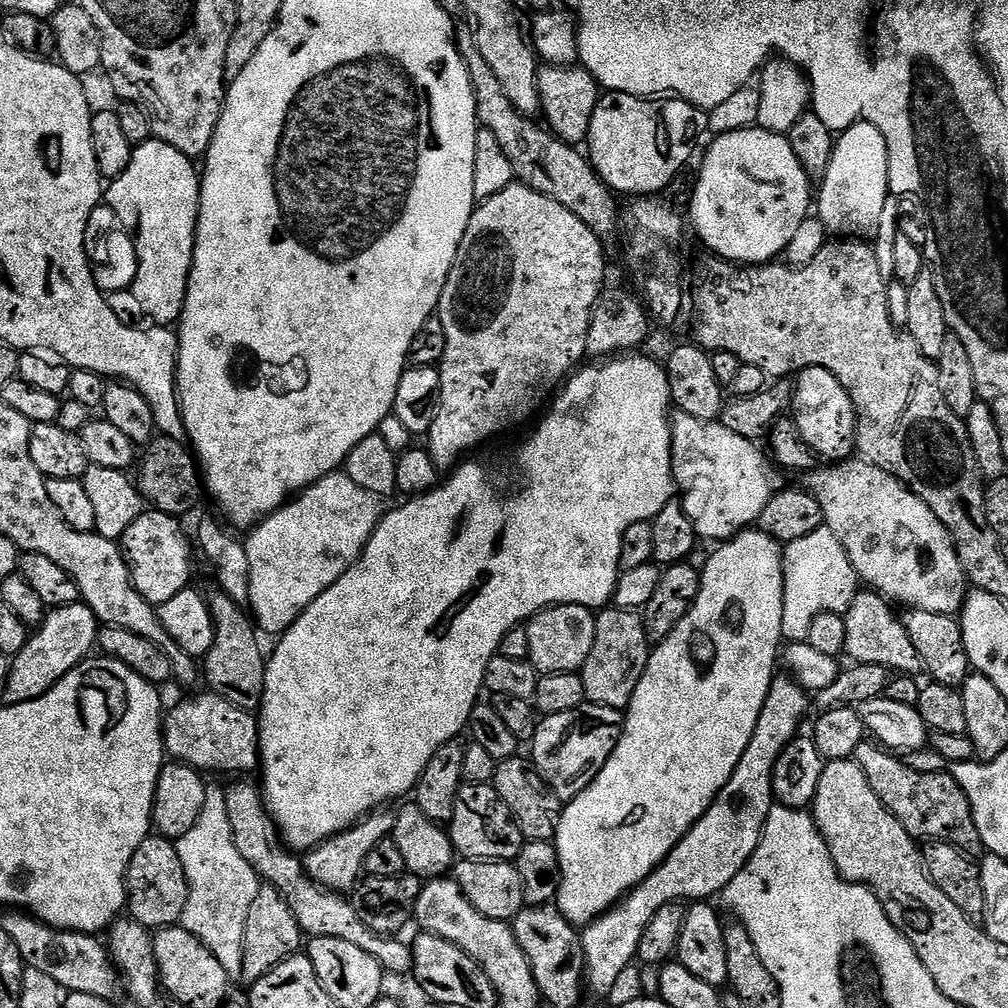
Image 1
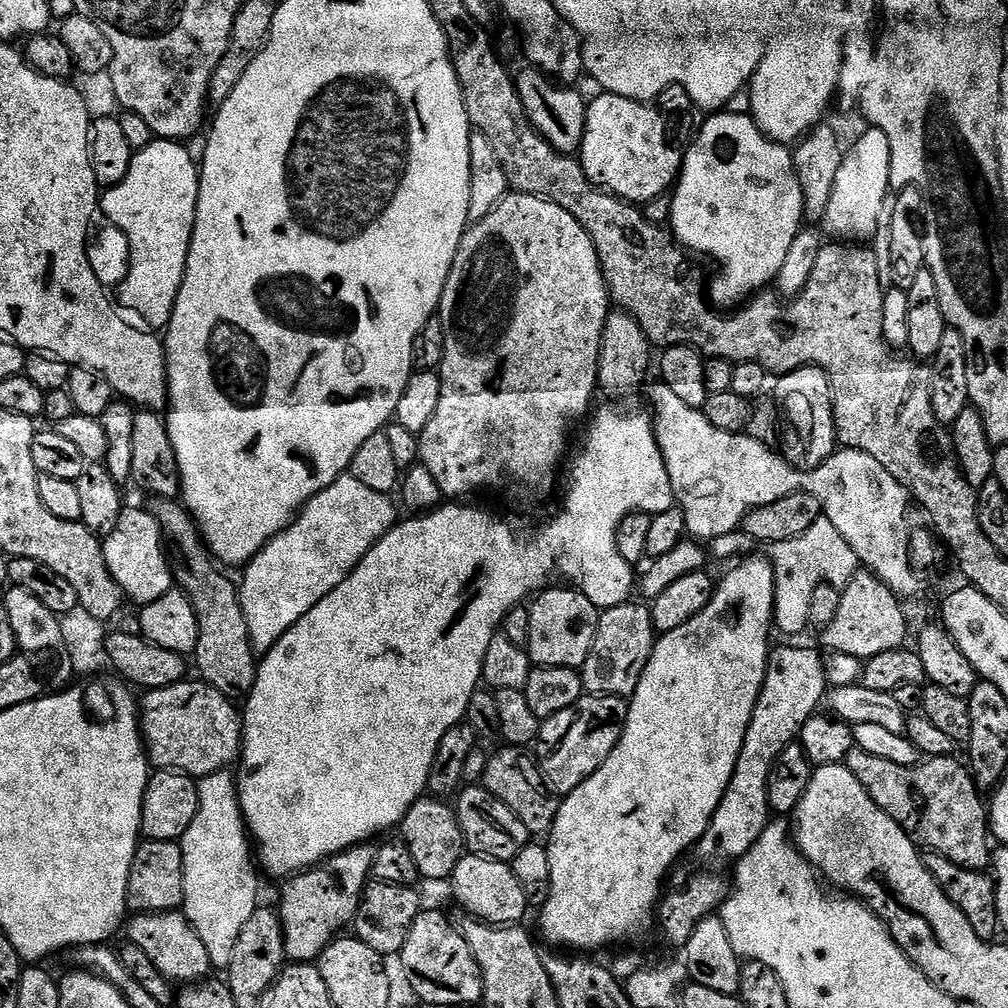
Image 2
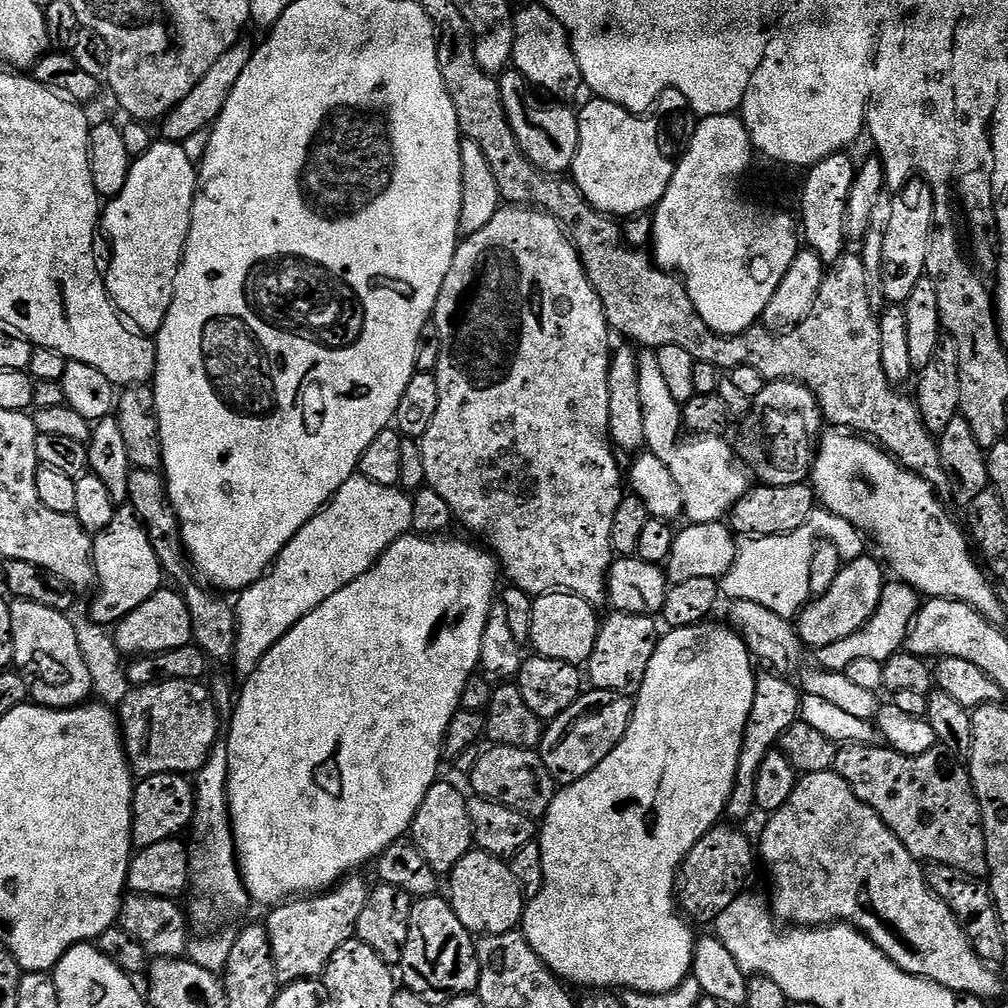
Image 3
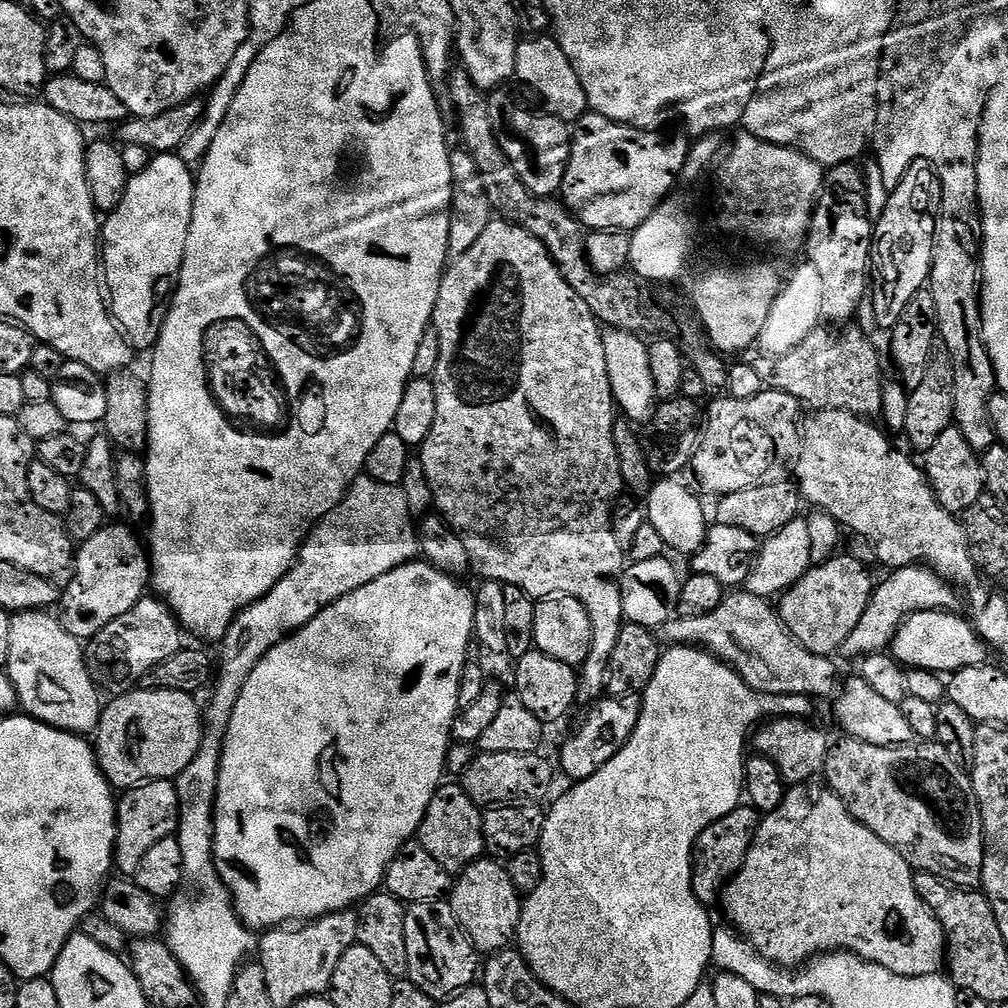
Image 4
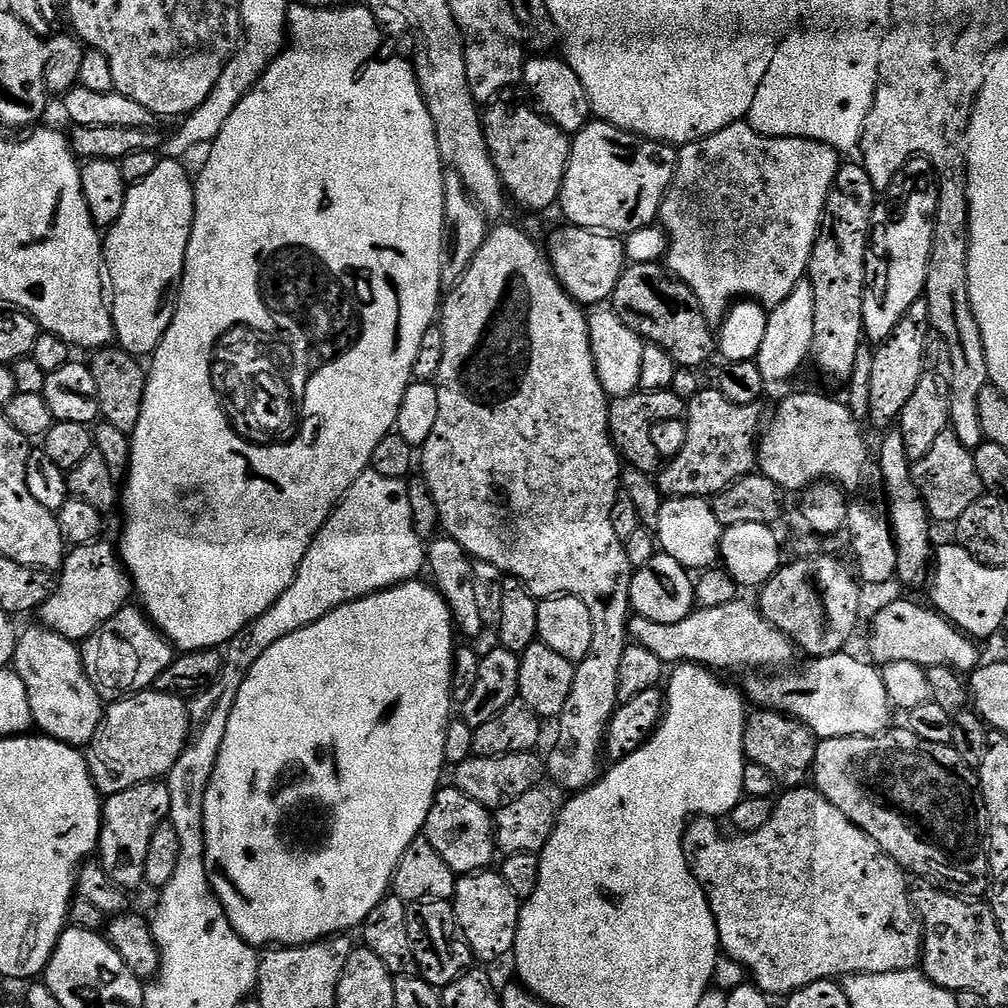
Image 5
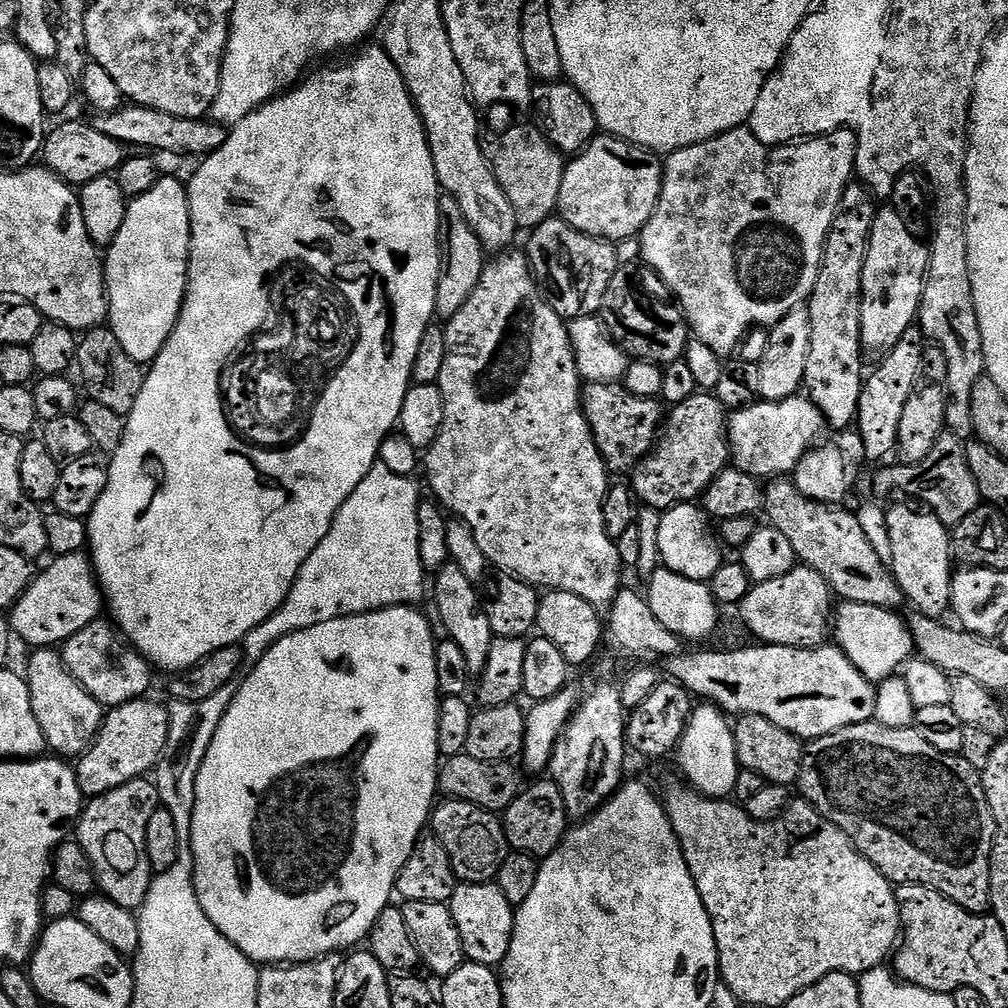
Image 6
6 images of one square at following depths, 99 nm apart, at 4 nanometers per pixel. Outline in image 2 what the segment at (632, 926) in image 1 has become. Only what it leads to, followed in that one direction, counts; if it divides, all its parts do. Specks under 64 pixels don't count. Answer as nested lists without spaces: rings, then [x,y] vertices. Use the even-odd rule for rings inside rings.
[[[773,647],[768,653],[768,669],[764,675],[764,681],[760,687],[760,693],[758,694],[758,702],[754,706],[754,714],[750,718],[750,726],[746,730],[746,738],[742,742],[742,750],[738,754],[738,762],[734,766],[734,774],[730,778],[730,786],[726,790],[726,794],[722,798],[722,802],[718,806],[718,810],[714,814],[714,818],[710,822],[710,826],[706,830],[706,834],[700,840],[698,845],[698,853],[704,860],[729,860],[729,862],[735,862],[744,856],[750,850],[750,846],[754,846],[754,842],[758,842],[758,838],[762,834],[762,830],[770,822],[770,809],[768,806],[768,783],[770,782],[770,770],[774,766],[774,762],[778,758],[778,754],[782,754],[782,750],[786,750],[786,746],[797,743],[802,726],[809,720],[810,717],[817,715],[820,703],[825,703],[826,693],[829,691],[830,685],[828,682],[828,674],[826,671],[826,660],[822,655],[819,656],[812,648],[776,648]]]

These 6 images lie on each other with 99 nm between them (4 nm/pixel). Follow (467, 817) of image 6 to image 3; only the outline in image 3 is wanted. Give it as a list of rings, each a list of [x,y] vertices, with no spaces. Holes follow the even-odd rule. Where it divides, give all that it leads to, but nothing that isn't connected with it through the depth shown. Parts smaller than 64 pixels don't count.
[[[437,782],[430,786],[426,798],[422,798],[422,806],[418,806],[418,814],[414,814],[414,822],[410,829],[411,842],[414,846],[418,846],[422,858],[426,858],[426,862],[430,862],[430,866],[437,874],[451,874],[454,866],[458,866],[458,862],[462,862],[462,858],[466,858],[466,854],[473,851],[474,841],[468,801],[469,797],[463,796],[454,785]]]

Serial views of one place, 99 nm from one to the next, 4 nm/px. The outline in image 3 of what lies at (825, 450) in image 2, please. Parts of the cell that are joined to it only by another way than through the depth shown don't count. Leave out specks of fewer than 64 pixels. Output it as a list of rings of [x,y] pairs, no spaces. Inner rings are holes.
[[[773,380],[771,382],[765,383],[762,394],[758,394],[754,401],[754,412],[760,415],[760,432],[764,435],[764,448],[760,444],[752,444],[748,448],[748,456],[752,459],[751,467],[754,469],[756,467],[756,472],[760,475],[758,478],[760,484],[773,484],[774,486],[794,486],[795,484],[803,484],[812,475],[812,463],[816,460],[816,450],[818,447],[818,441],[822,435],[822,413],[820,411],[820,403],[816,401],[816,395],[808,389],[805,384],[797,384],[795,380]]]

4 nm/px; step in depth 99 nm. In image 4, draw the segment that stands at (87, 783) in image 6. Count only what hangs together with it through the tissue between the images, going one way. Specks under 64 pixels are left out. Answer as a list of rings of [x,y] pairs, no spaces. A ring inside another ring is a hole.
[[[137,687],[101,709],[94,747],[108,783],[120,792],[139,788],[152,780],[175,781],[194,762],[204,737],[204,713],[191,692]]]

